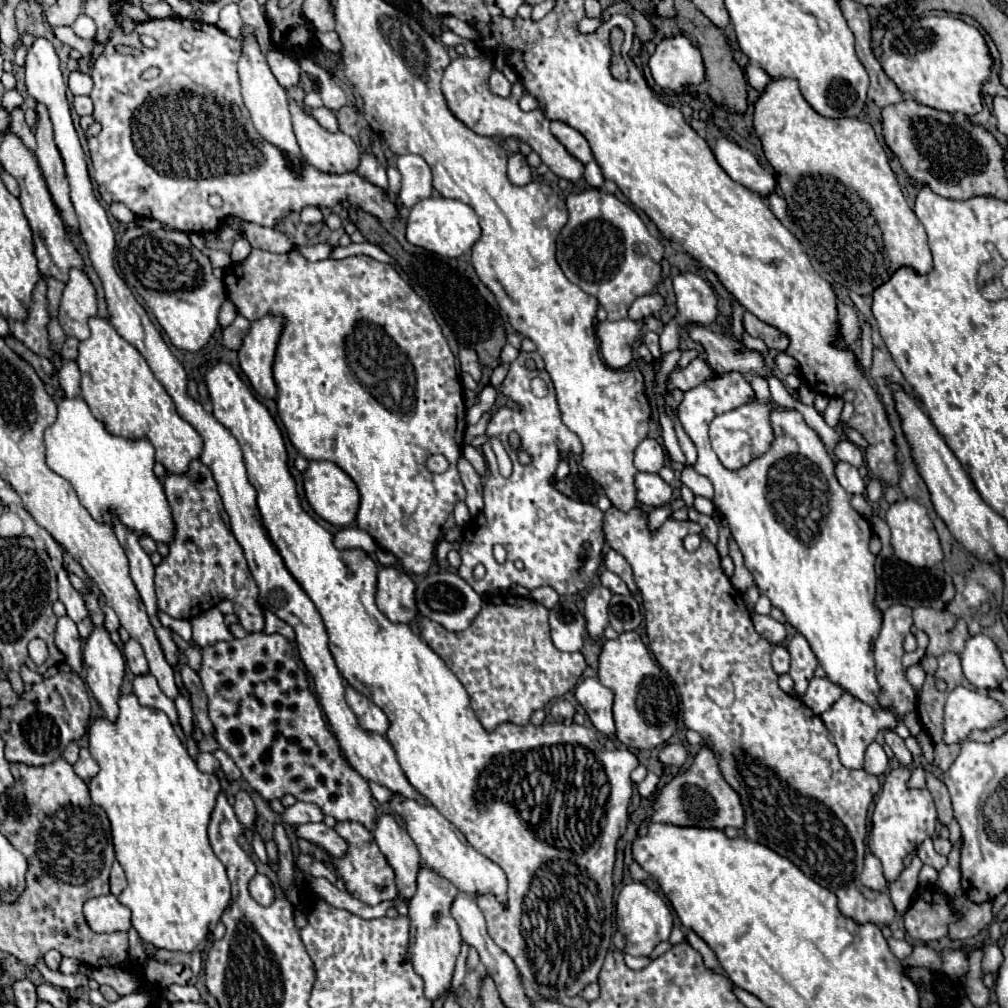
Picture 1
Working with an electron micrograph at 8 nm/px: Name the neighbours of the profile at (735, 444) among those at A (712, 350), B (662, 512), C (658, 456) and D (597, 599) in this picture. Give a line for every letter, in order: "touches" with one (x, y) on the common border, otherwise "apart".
A: touches (758, 375)
B: apart
C: apart
D: apart

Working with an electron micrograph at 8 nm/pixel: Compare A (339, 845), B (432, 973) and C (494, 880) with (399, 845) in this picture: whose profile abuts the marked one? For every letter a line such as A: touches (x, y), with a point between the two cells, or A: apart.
A: apart
B: touches (415, 885)
C: touches (409, 837)

